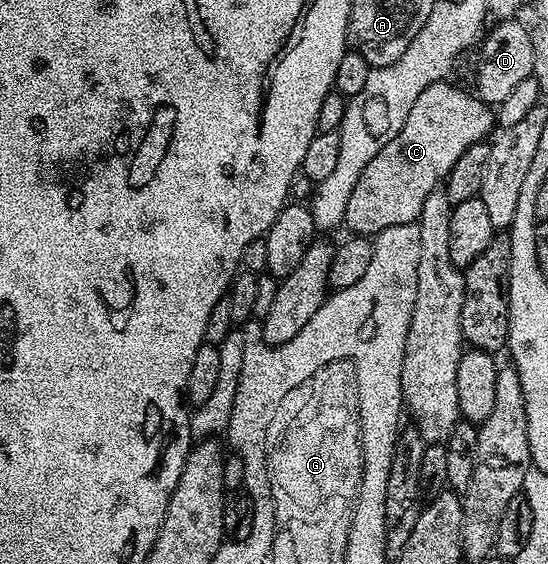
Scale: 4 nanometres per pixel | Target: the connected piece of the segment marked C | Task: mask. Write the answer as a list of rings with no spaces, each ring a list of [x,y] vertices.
[[[440,82],[425,86],[425,90],[417,94],[417,102],[413,102],[409,109],[409,118],[405,118],[405,126],[401,126],[397,138],[393,138],[380,150],[377,158],[365,166],[357,179],[343,216],[343,224],[348,228],[348,233],[374,238],[389,230],[389,226],[416,223],[421,214],[421,206],[425,206],[425,198],[429,198],[429,194],[446,181],[449,170],[453,170],[453,162],[457,162],[457,158],[461,158],[469,146],[482,144],[492,135],[491,127],[494,129],[497,124],[492,105],[484,104],[478,95],[468,92],[454,88],[451,82]]]

